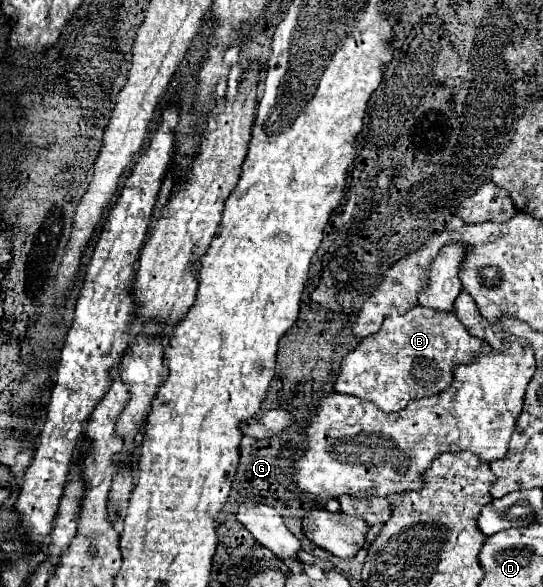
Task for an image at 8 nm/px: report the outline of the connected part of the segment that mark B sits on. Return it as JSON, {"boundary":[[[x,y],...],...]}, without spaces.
{"boundary":[[[416,305],[404,315],[392,311],[378,333],[364,337],[342,361],[336,391],[374,403],[382,411],[400,411],[408,401],[446,391],[454,381],[454,367],[476,361],[492,347],[474,337],[456,317],[456,311],[438,311]]]}

